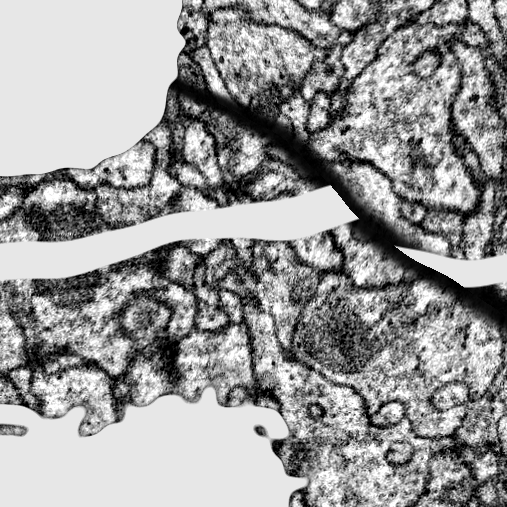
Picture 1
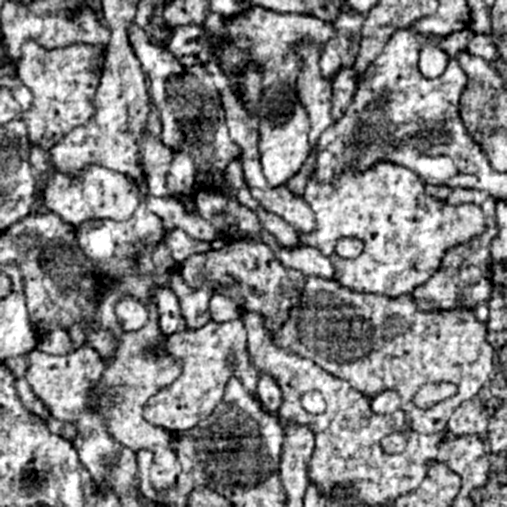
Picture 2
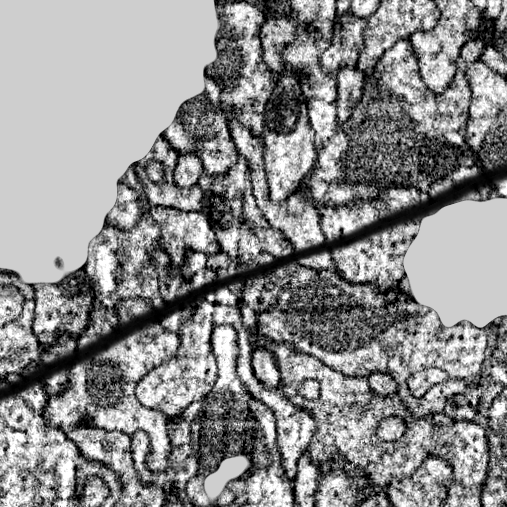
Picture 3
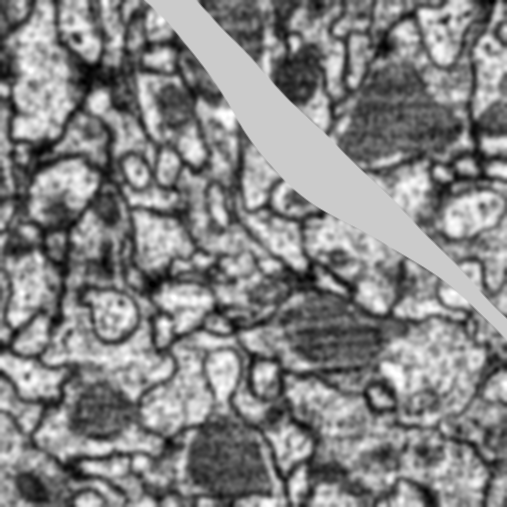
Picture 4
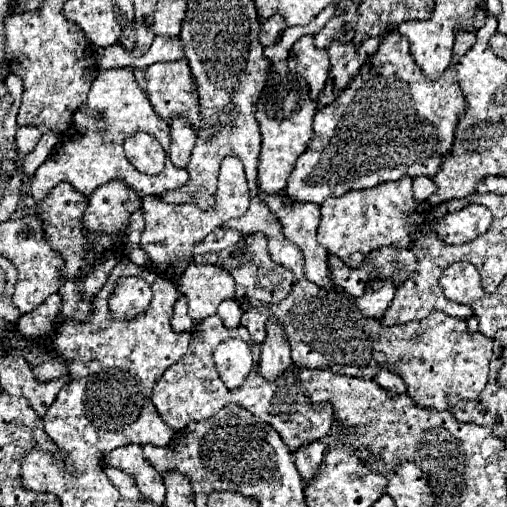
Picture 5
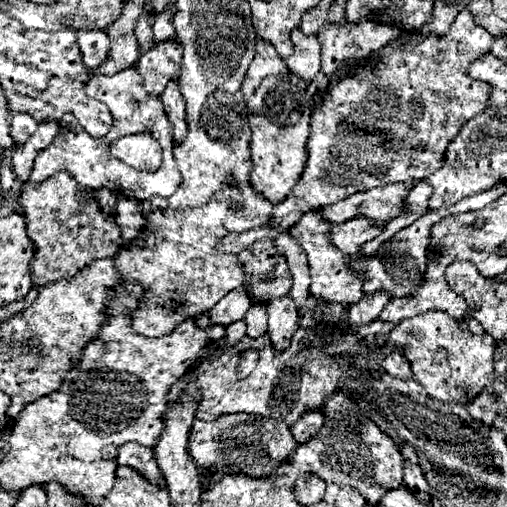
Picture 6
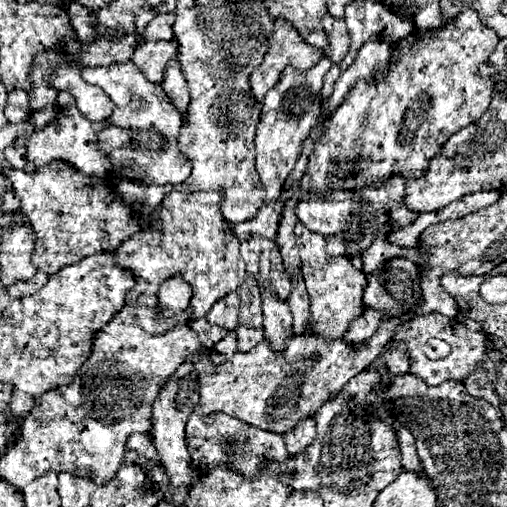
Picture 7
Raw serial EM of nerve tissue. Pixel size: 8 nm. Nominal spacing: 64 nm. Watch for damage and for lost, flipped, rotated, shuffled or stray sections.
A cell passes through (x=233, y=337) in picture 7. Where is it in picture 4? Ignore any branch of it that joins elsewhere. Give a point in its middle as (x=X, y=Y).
(x=217, y=324)

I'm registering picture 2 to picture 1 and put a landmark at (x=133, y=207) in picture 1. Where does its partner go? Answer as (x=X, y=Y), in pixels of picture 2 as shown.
(x=116, y=238)

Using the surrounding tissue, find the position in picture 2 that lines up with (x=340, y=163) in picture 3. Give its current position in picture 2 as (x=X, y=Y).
(x=334, y=150)

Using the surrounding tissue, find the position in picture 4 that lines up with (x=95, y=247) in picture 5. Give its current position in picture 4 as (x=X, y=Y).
(x=83, y=259)

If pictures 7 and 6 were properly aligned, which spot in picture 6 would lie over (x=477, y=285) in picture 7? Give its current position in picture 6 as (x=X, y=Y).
(x=487, y=282)

